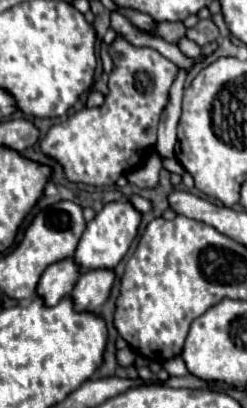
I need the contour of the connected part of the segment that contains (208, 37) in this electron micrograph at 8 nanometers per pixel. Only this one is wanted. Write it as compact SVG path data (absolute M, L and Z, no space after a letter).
M203 19L199 20L195 27L187 29L186 37L195 41L199 46L204 46L217 40L219 37L219 30L215 27L213 21Z

